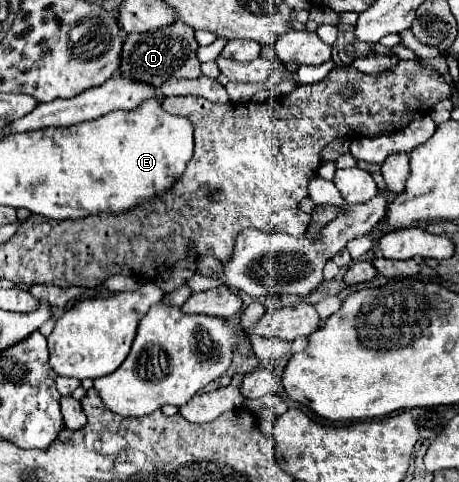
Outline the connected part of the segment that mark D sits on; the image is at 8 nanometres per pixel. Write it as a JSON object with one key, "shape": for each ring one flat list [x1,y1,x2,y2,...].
{"shape":[[176,21,168,27,154,29,148,33,130,33,126,35,124,49,122,49,122,63,120,63,120,75,138,83,152,85,156,91,162,87,162,83,170,79,196,79,202,75,200,61,196,57,198,41,194,39,194,29,186,27,186,23]]}

